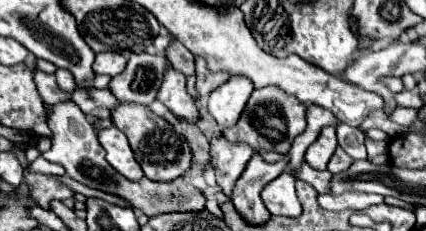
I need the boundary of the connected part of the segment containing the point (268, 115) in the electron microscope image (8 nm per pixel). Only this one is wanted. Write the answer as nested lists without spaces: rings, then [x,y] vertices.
[[[267,85],[261,89],[255,89],[239,117],[239,121],[225,129],[225,137],[229,141],[245,141],[253,147],[253,151],[265,149],[265,151],[277,151],[287,153],[293,145],[293,139],[305,129],[305,109],[307,105],[301,103],[295,95],[285,93],[283,89],[277,89],[275,85]]]

